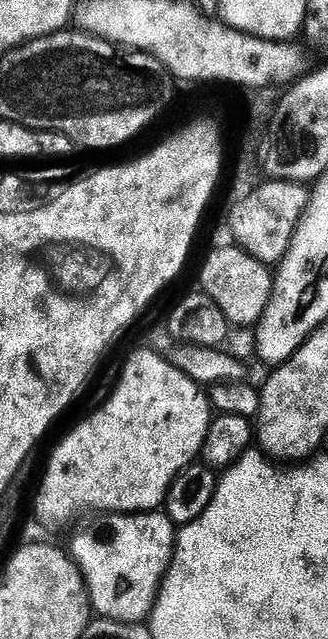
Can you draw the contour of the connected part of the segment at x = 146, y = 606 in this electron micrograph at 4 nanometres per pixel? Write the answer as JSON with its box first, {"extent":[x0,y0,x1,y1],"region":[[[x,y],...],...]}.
{"extent":[70,511,177,623],"region":[[[163,511],[112,515],[101,529],[80,533],[72,541],[70,556],[84,574],[89,602],[101,618],[140,623],[151,614],[176,551],[177,526]]]}

